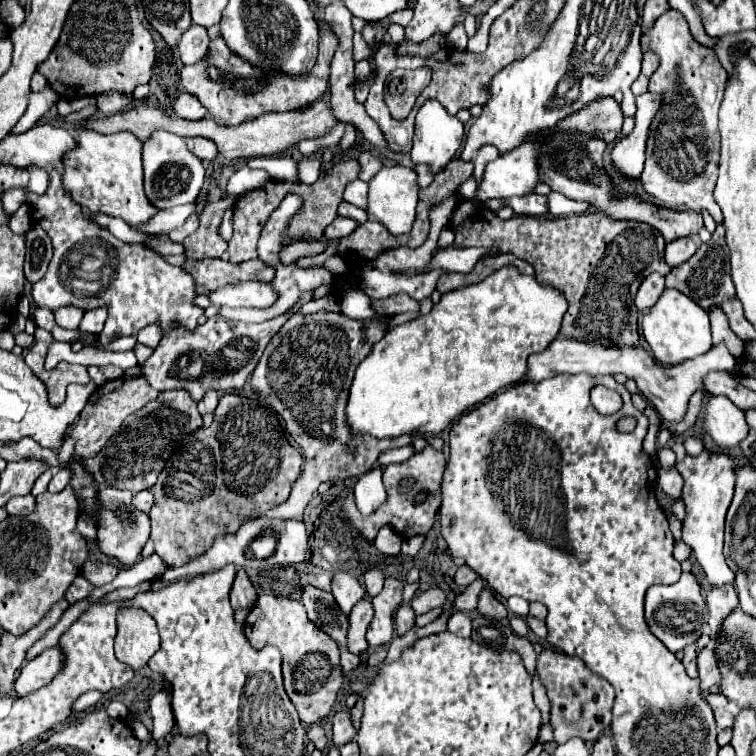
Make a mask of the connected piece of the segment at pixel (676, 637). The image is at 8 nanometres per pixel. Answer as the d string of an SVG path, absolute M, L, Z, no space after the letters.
M683 573L681 579L673 585L653 585L645 595L645 621L651 633L671 651L677 653L689 643L695 643L701 637L701 627L707 617L707 605L701 595L701 587L693 573Z

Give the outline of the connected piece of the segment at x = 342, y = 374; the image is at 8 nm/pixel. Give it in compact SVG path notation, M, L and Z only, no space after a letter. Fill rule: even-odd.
M319 311L319 313L313 313L313 315L301 315L301 313L297 313L295 317L291 317L291 319L289 319L289 321L287 321L287 323L285 323L285 325L281 327L281 331L279 331L279 333L275 333L275 335L273 335L273 339L269 341L269 345L267 345L267 349L265 349L263 357L259 359L259 363L257 363L257 367L255 367L255 371L253 371L253 375L251 375L251 387L253 387L253 391L257 391L257 393L259 393L259 395L261 395L263 399L271 399L271 397L275 397L275 401L279 401L279 407L275 407L275 409L279 409L279 415L283 417L283 421L285 421L285 425L287 425L287 431L289 431L289 435L291 435L291 437L295 439L295 443L299 445L299 449L301 449L301 453L303 453L303 459L305 459L305 465L303 465L303 471L301 471L301 475L299 475L299 477L297 477L297 481L293 483L289 499L287 499L287 501L285 501L284 503L281 503L279 507L273 507L273 509L269 509L269 513L263 513L263 515L259 515L259 517L267 517L267 519L295 519L301 521L303 520L303 513L308 503L318 495L317 488L319 487L319 483L321 483L321 481L327 481L327 479L335 479L335 481L345 481L345 479L349 479L349 477L357 477L359 473L367 473L369 469L373 469L373 467L377 465L377 457L379 457L379 453L381 453L381 451L385 451L385 449L395 449L395 447L403 447L403 445L409 445L409 443L411 443L411 439L413 439L411 435L401 435L401 437L393 437L393 439L377 439L377 437L373 437L373 435L369 435L369 433L361 433L361 435L357 433L357 435L351 435L351 429L349 429L349 425L347 425L347 417L345 417L345 407L347 407L347 395L349 395L349 387L351 387L351 381L353 381L355 369L357 369L357 365L359 365L359 363L361 363L361 361L363 361L363 359L365 359L365 357L369 355L369 351L371 351L371 345L373 345L373 343L371 343L371 337L373 337L373 341L379 341L379 339L381 339L381 337L385 335L385 331L387 331L387 325L385 325L385 323L383 323L383 321L379 319L379 317L373 317L373 319L365 319L365 321L357 321L357 319L349 319L349 317L347 317L347 315L343 315L343 313L325 313L325 311ZM341 331L345 333L345 341L347 341L347 345L343 345L343 343L341 343Z

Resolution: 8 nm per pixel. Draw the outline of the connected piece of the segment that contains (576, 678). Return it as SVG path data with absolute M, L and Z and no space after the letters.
M543 649L537 657L537 671L547 687L551 699L551 725L555 729L555 741L565 743L571 737L581 737L583 741L597 741L603 729L611 725L611 709L615 691L597 673L587 669L579 657L569 657L553 649Z

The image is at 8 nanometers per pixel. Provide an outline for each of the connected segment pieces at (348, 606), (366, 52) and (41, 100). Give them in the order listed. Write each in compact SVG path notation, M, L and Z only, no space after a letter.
M335 573L331 579L331 593L343 613L351 613L353 605L365 597L365 587L349 573Z
M355 33L353 35L353 59L355 61L361 61L361 59L367 59L371 55L371 47L365 45L365 39L361 37L361 33Z
M47 85L45 89L41 89L39 93L31 93L27 111L23 113L23 117L17 121L17 125L13 127L11 133L25 133L27 129L31 129L55 103L59 101L59 95Z

